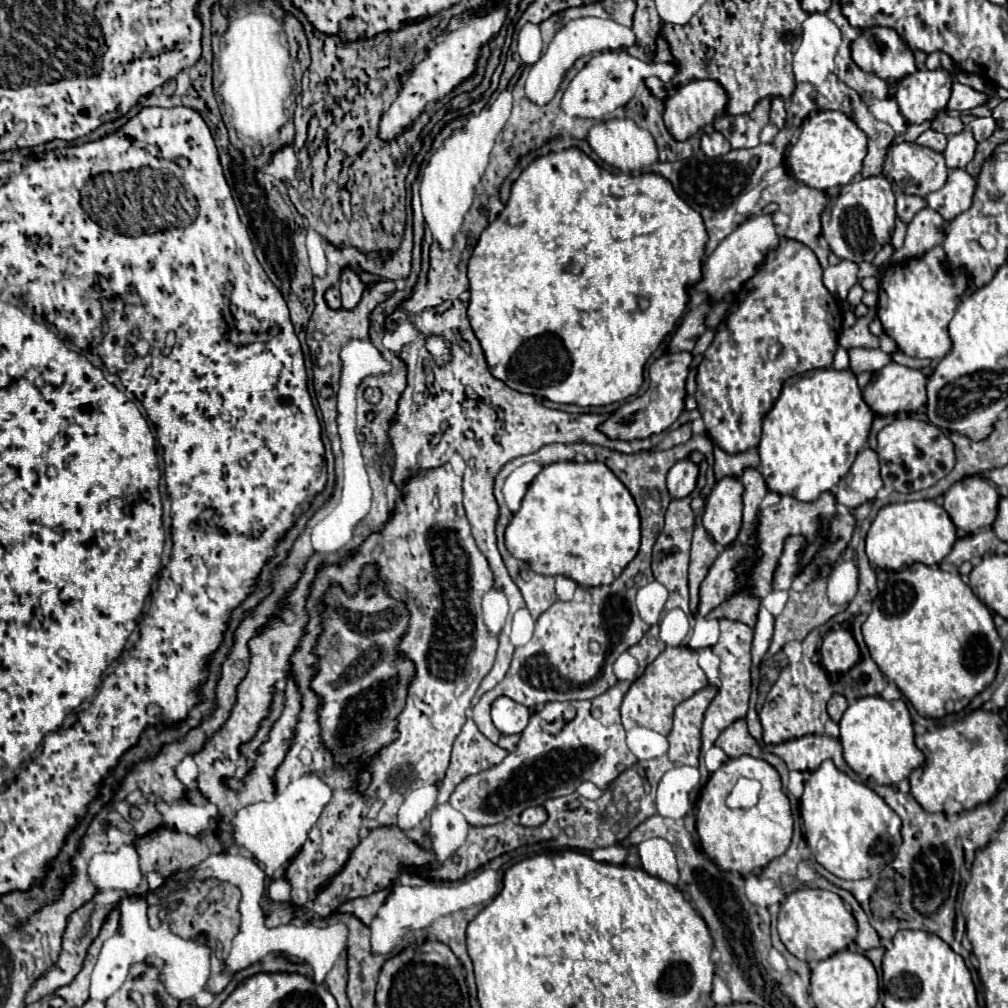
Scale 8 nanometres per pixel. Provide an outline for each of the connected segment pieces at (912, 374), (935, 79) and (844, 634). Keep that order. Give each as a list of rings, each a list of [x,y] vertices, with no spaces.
[[[889,362],[873,372],[869,386],[863,390],[863,400],[879,416],[917,412],[927,402],[925,384],[927,378],[921,370]]]
[[[917,70],[915,74],[909,74],[897,82],[895,102],[899,104],[901,116],[913,124],[913,122],[925,122],[937,116],[937,112],[945,110],[951,94],[951,74],[947,70]]]
[[[850,630],[829,632],[821,644],[821,665],[830,674],[844,674],[859,660],[859,648]]]

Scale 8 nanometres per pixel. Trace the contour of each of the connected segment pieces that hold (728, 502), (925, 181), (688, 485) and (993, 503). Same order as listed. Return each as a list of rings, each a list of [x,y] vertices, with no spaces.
[[[725,476],[715,482],[707,496],[703,526],[715,542],[729,546],[737,540],[741,530],[741,512],[743,512],[743,484],[739,478]]]
[[[899,142],[889,148],[889,170],[885,172],[905,194],[925,198],[947,180],[943,154],[919,144]]]
[[[681,460],[677,462],[669,474],[667,474],[667,490],[671,494],[671,498],[685,498],[693,492],[695,482],[697,482],[697,466],[691,460]]]
[[[969,476],[943,494],[943,508],[953,524],[965,532],[991,526],[997,516],[997,490],[981,476]]]

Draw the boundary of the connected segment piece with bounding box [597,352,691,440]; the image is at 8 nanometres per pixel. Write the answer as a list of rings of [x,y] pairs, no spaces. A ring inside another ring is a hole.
[[[665,354],[657,358],[649,366],[649,388],[645,394],[637,396],[631,402],[625,402],[619,406],[613,414],[605,418],[603,424],[597,426],[607,438],[611,440],[637,440],[637,438],[649,438],[653,434],[661,434],[667,430],[683,412],[683,400],[685,400],[685,380],[689,374],[691,354]]]

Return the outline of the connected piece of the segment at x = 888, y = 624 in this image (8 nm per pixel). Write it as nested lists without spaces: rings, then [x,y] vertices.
[[[942,560],[936,566],[915,562],[899,572],[891,572],[885,590],[873,600],[873,610],[863,622],[863,640],[871,652],[871,658],[883,676],[895,682],[903,696],[925,718],[941,718],[947,712],[963,710],[995,680],[999,654],[1003,650],[1003,642],[999,640],[989,608],[961,580],[960,573],[945,572],[940,567],[942,563],[947,562]]]

